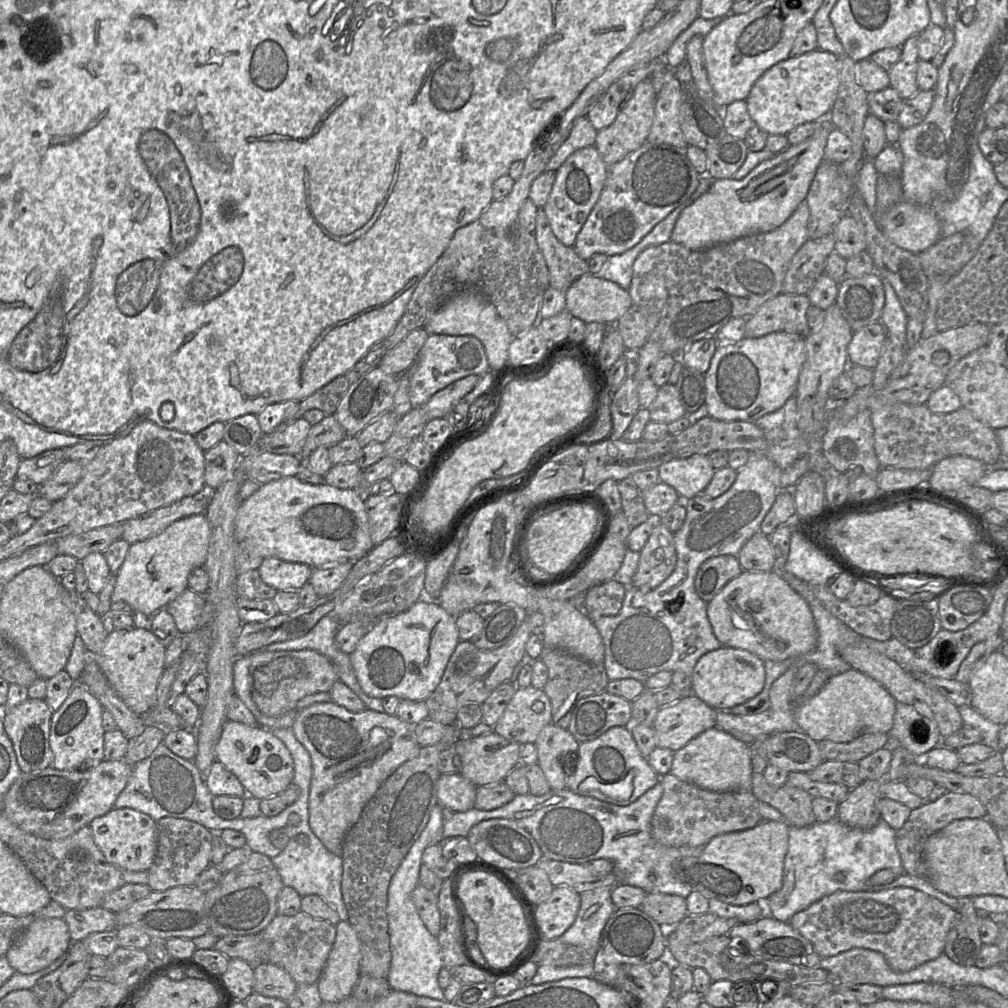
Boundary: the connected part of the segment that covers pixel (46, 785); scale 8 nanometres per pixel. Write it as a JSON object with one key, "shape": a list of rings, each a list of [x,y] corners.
{"shape":[[[102,760],[89,769],[59,770],[49,767],[32,773],[21,771],[4,797],[2,811],[30,834],[51,840],[63,839],[111,811],[132,770],[133,766],[125,760]]]}

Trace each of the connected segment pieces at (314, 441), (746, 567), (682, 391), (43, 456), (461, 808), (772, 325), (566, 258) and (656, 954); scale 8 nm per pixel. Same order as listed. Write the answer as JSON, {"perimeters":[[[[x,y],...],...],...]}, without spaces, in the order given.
{"perimeters":[[[[335,415],[326,416],[319,423],[311,426],[300,457],[305,462],[307,457],[318,447],[330,447],[346,437],[346,431]]],[[[756,532],[740,549],[737,559],[743,571],[768,572],[774,568],[774,550],[769,537]]],[[[683,366],[675,388],[687,414],[697,411],[705,404],[704,374]]],[[[61,448],[44,451],[32,458],[21,459],[16,478],[27,478],[40,486],[50,479],[66,460],[65,451]]],[[[460,773],[441,774],[437,788],[438,804],[454,812],[465,812],[474,808],[476,786]]],[[[781,293],[746,318],[745,336],[759,338],[778,331],[807,336],[810,305],[807,295]]],[[[543,207],[537,209],[536,228],[534,231],[534,236],[549,271],[550,287],[566,293],[570,285],[575,280],[589,273],[587,262],[577,255],[577,253],[574,251],[574,248],[563,245],[554,236]]],[[[640,908],[615,910],[602,932],[592,977],[600,983],[617,987],[618,971],[622,965],[646,964],[666,956],[666,932],[667,928],[656,923]]]]}

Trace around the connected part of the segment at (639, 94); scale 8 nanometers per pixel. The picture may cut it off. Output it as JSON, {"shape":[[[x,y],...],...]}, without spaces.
{"shape":[[[650,78],[641,81],[635,87],[632,97],[620,111],[615,121],[597,132],[594,146],[607,166],[623,160],[628,154],[644,144],[653,123],[656,96]]]}

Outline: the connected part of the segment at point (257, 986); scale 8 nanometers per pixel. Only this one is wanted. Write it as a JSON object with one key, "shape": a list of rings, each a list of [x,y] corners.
{"shape":[[[271,963],[254,966],[254,993],[288,1001],[297,989],[295,980],[281,967]]]}

